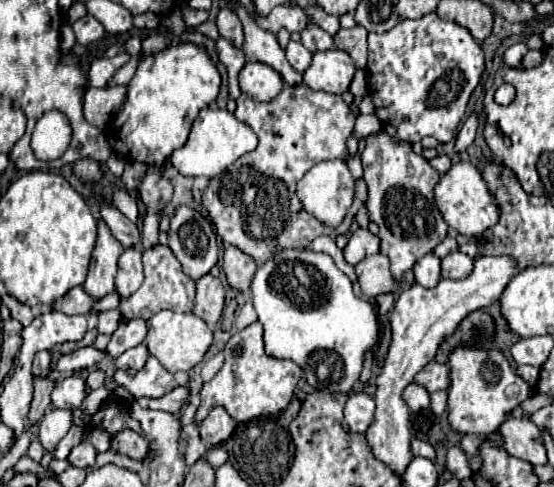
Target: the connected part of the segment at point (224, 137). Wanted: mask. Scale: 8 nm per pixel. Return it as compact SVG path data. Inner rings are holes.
M207 107L195 119L187 145L177 149L171 155L171 161L173 161L173 167L185 177L203 175L207 179L213 179L217 177L217 173L223 173L229 165L233 165L233 161L253 151L255 147L257 147L257 135L253 133L253 129L249 129L249 125L237 121L237 117L225 109Z

